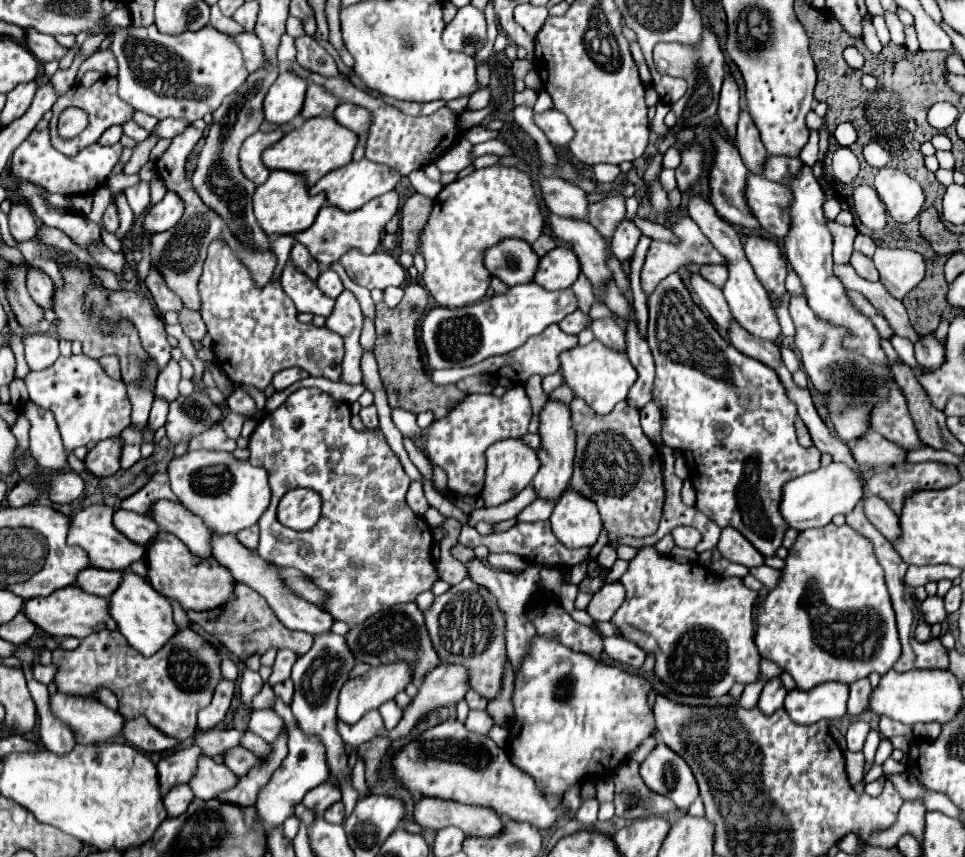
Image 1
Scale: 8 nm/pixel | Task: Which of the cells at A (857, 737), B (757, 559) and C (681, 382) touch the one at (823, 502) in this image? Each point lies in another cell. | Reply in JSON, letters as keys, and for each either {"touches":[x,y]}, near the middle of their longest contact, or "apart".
{"A":"apart","B":"apart","C":{"touches":[783,488]}}

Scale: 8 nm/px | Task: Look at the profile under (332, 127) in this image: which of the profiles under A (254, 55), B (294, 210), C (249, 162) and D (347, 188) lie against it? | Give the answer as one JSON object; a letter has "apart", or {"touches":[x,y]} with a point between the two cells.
{"A":"apart","B":{"touches":[296,172]},"C":{"touches":[266,149]},"D":{"touches":[329,172]}}

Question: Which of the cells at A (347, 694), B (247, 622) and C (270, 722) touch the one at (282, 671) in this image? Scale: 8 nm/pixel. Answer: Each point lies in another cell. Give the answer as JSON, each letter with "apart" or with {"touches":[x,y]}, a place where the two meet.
{"A":"apart","B":{"touches":[289,649]},"C":"apart"}

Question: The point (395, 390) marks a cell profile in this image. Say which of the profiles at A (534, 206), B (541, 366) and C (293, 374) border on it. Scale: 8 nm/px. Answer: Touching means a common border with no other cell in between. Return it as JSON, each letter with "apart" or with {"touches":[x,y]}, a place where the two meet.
{"A":{"touches":[426,290]},"B":{"touches":[439,384]},"C":"apart"}

